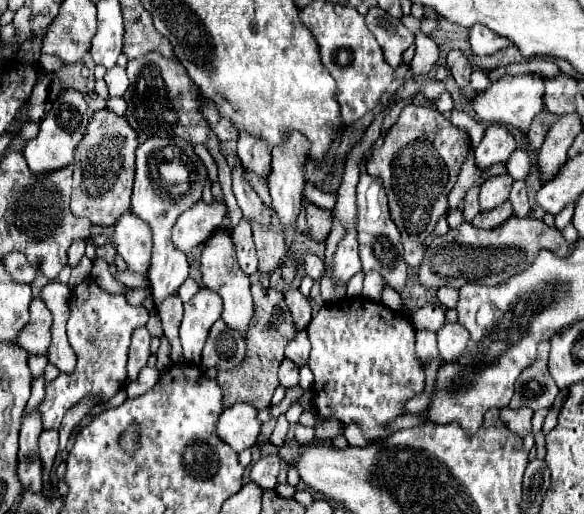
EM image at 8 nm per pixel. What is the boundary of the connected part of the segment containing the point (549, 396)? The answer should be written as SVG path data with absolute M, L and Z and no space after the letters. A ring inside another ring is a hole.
M548 342L540 344L538 358L518 376L516 392L510 400L510 408L548 408L558 394L558 386L548 372Z

